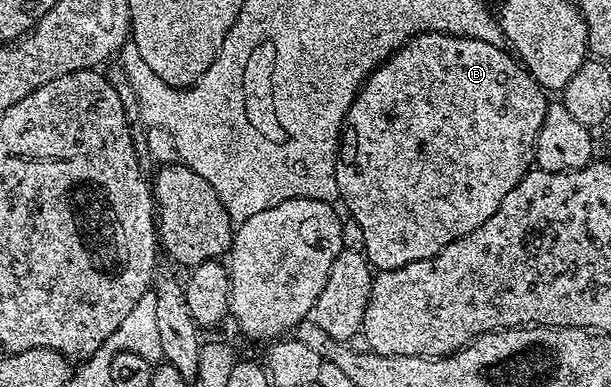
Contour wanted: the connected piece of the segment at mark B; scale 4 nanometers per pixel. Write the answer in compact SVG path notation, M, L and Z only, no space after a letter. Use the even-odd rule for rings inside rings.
M422 32L420 36L413 36L402 48L398 48L396 52L392 52L374 72L364 81L359 93L355 95L355 101L351 103L351 108L347 112L345 127L341 133L341 143L339 145L339 155L335 162L335 177L337 178L337 186L339 187L339 200L348 208L350 219L357 222L357 226L361 226L361 230L365 234L365 255L368 264L372 269L379 272L388 272L389 270L397 270L401 266L409 266L409 262L421 262L425 258L433 258L441 250L445 250L445 246L449 246L457 238L461 238L465 234L469 234L473 230L477 230L477 226L481 226L485 222L489 222L489 218L493 218L493 214L497 214L497 208L501 206L501 202L505 202L505 196L509 194L509 190L513 190L513 186L517 186L521 182L521 178L532 171L533 157L535 155L535 139L539 133L539 128L545 122L545 114L549 103L548 93L539 87L531 73L523 67L522 63L510 51L502 52L504 49L497 44L489 42L481 42L474 40L468 36L445 36L433 32Z

